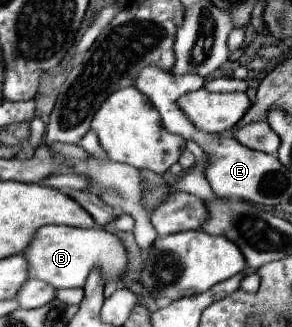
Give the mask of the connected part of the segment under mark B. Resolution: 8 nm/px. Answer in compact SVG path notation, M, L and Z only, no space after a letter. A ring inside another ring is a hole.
M44 225L40 227L30 245L24 251L24 259L28 261L28 277L50 283L52 287L84 287L88 271L92 267L100 267L104 281L110 277L122 275L126 267L126 251L118 237L112 233L92 227L92 229L76 229L66 225Z

